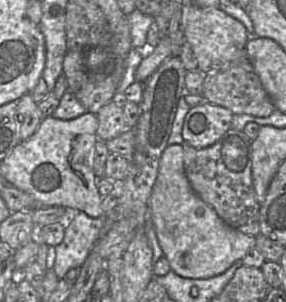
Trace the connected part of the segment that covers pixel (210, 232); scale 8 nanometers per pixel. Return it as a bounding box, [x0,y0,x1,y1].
[149,144,256,279]

